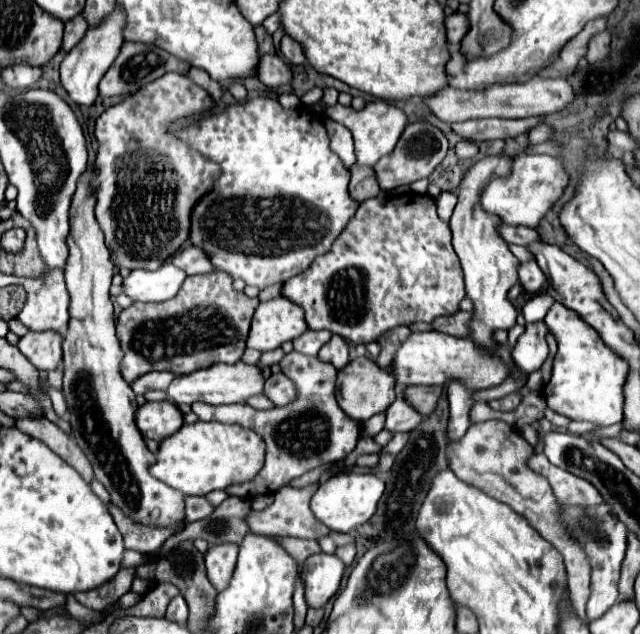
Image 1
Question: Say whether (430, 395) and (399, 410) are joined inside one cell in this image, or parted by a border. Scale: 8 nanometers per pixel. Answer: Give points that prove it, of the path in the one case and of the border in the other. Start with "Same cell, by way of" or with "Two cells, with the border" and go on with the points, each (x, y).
Two cells, with the border (399, 394), (403, 396), (403, 398), (406, 401), (408, 401), (408, 403), (414, 409), (416, 409), (418, 413), (421, 413), (424, 417)

